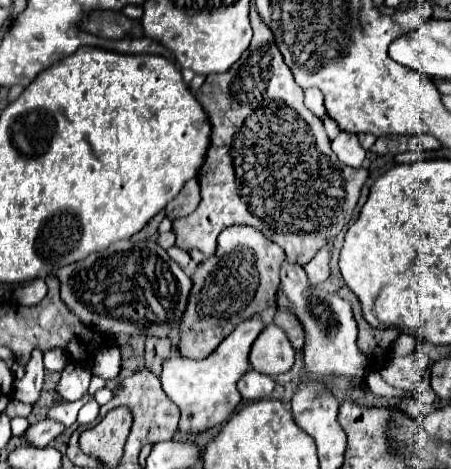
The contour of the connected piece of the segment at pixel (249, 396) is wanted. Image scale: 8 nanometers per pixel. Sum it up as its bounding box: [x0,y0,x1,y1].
[238,370,274,400]

